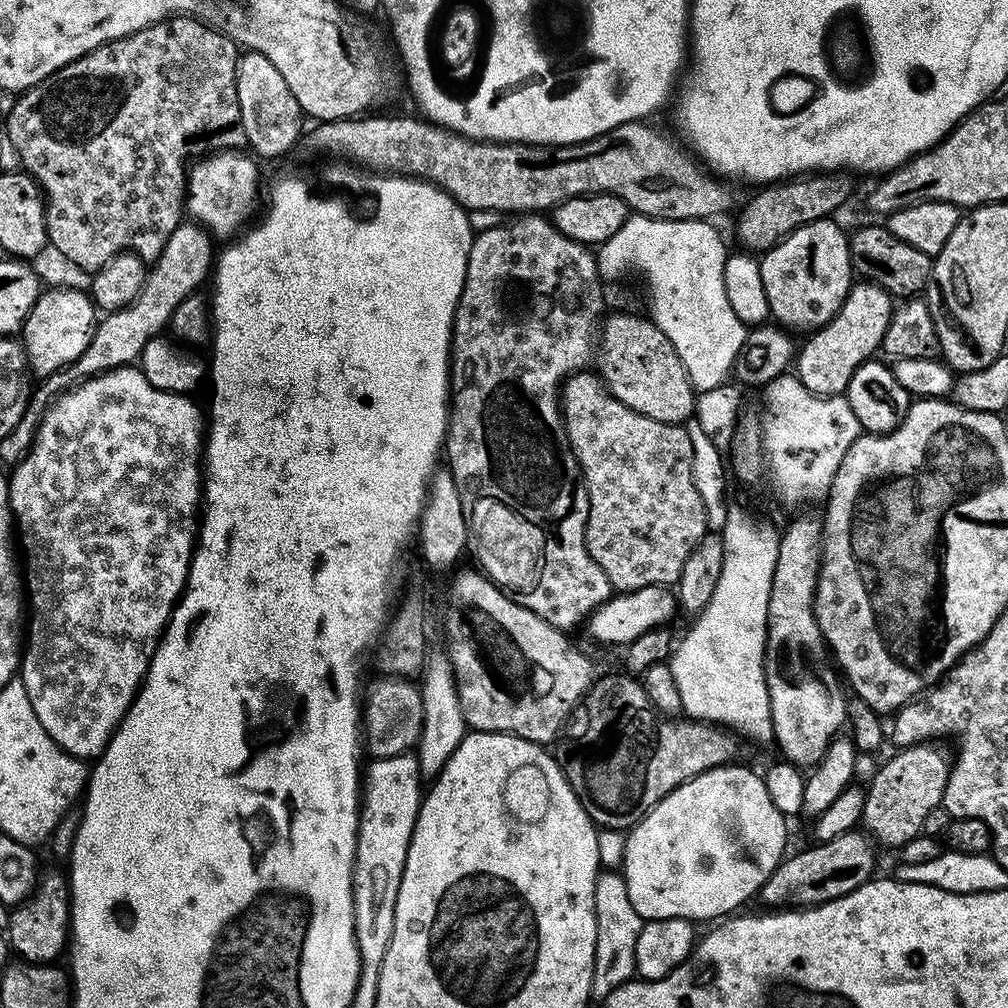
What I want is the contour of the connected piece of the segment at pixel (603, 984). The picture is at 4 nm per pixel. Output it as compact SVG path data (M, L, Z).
M604 870L596 877L594 918L596 919L596 941L594 942L591 999L602 1002L614 989L636 976L634 950L638 946L638 934L642 934L646 923L630 903L630 890L626 890L626 882L619 871Z

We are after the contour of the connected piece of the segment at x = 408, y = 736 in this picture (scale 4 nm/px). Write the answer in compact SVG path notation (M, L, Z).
M388 678L368 696L362 712L362 740L375 759L385 760L411 753L417 747L423 728L421 689L408 678Z

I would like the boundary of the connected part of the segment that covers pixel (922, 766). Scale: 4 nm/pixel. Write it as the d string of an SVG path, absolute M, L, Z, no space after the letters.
M931 743L915 744L912 747L901 747L896 753L897 756L892 756L888 761L885 762L874 774L869 786L866 786L864 804L862 810L861 821L863 827L872 832L873 837L881 844L888 846L894 846L894 848L903 847L907 841L912 840L918 836L923 831L924 822L926 820L927 814L930 814L930 810L939 807L943 803L943 798L945 794L945 786L948 784L949 774L951 772L950 760L947 760L942 753L936 748L931 748L933 745Z

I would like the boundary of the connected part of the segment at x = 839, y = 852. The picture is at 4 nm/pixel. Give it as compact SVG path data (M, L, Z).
M853 830L833 840L813 843L813 848L785 855L777 868L760 887L758 900L772 910L803 910L837 900L873 879L876 848L873 837L864 830Z

